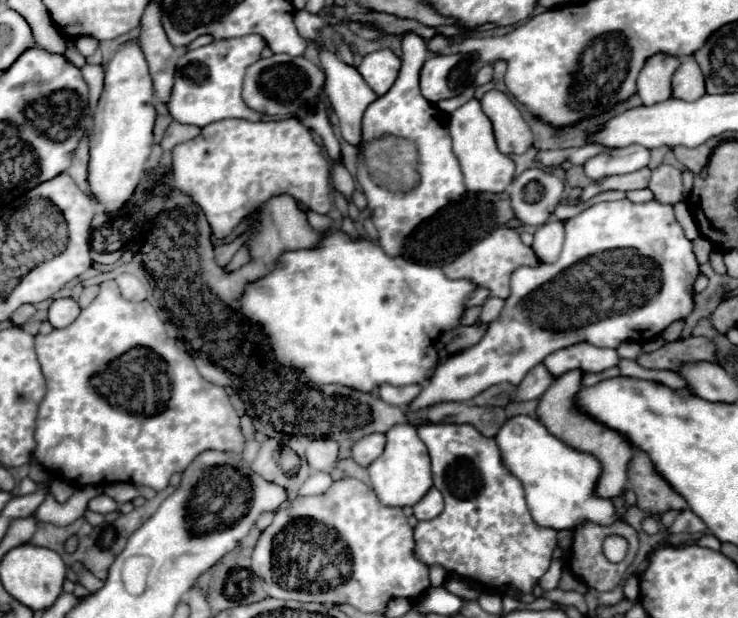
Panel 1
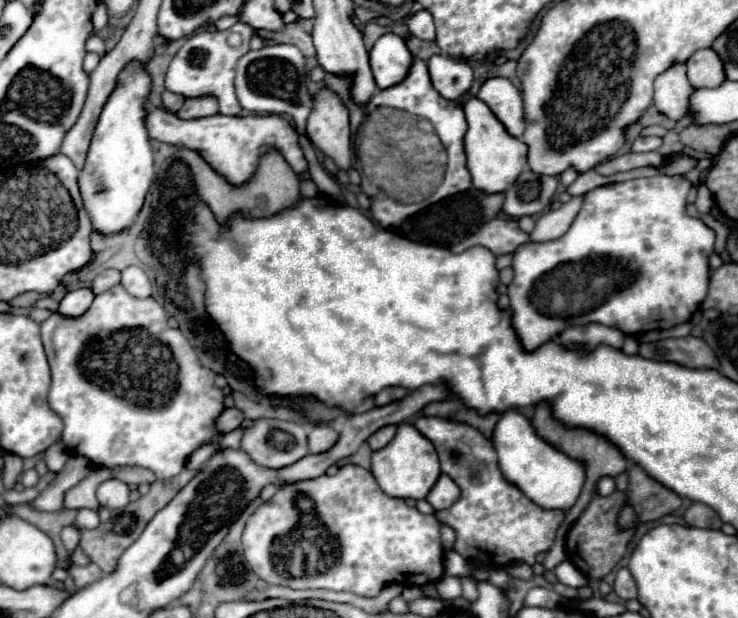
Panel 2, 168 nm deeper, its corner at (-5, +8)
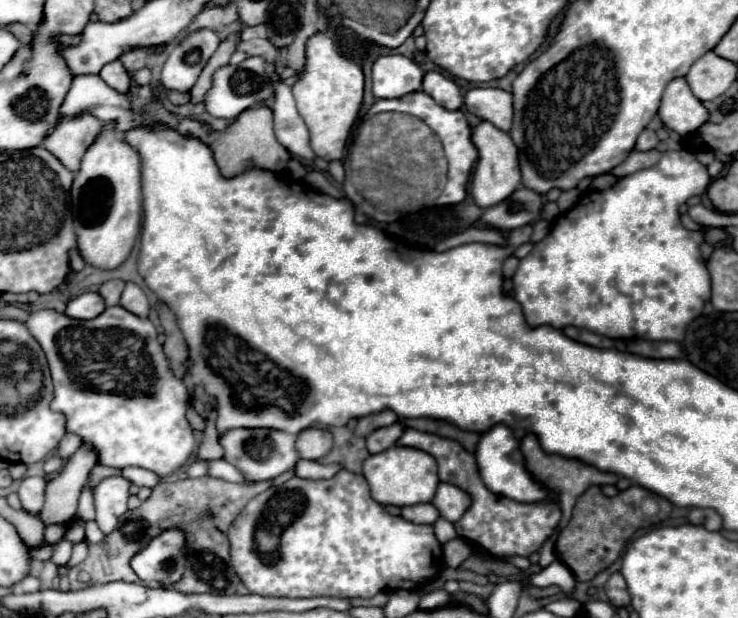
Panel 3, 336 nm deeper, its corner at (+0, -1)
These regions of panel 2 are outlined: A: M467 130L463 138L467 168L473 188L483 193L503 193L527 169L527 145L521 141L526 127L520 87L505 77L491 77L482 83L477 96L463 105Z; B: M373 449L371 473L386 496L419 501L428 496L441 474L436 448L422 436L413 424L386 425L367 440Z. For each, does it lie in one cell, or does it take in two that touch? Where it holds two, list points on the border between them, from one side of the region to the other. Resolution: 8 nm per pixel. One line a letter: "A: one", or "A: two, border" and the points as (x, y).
A: two, border (476, 97), (489, 108), (511, 135), (520, 138)
B: two, border (397, 426), (389, 442), (384, 447), (373, 451)

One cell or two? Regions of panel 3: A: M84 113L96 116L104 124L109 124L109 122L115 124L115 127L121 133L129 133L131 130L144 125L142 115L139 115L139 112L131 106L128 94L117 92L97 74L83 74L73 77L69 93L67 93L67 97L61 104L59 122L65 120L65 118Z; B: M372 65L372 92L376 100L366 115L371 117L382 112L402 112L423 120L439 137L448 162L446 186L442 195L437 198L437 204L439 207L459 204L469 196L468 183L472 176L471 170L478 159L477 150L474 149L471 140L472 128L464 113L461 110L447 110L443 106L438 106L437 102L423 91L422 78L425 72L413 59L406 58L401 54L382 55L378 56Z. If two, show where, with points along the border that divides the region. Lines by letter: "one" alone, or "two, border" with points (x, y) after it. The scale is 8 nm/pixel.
A: one
B: two, border (421, 89), (415, 89), (399, 97), (376, 99)

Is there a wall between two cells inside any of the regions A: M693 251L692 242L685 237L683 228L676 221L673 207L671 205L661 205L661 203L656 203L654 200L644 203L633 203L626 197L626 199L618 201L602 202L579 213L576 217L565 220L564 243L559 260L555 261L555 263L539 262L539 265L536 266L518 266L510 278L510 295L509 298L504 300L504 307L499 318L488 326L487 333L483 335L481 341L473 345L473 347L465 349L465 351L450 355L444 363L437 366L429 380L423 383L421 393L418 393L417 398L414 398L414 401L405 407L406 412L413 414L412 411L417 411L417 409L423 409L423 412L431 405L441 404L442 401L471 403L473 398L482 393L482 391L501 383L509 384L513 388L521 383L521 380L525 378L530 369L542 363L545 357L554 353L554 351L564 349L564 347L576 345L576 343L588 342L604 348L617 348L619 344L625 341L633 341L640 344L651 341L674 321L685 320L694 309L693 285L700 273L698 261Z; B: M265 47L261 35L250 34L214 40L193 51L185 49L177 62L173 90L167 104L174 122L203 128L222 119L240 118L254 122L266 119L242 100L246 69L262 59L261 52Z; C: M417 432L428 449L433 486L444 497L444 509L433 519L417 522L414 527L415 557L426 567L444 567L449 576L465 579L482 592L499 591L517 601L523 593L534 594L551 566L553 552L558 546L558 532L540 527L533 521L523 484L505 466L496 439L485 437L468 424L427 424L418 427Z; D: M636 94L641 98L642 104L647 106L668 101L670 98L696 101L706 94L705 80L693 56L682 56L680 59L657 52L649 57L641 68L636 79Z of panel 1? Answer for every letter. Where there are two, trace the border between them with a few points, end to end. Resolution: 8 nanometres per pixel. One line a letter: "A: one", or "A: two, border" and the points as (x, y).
A: one
B: one
C: one
D: two, border (681, 59), (670, 81), (672, 97)

